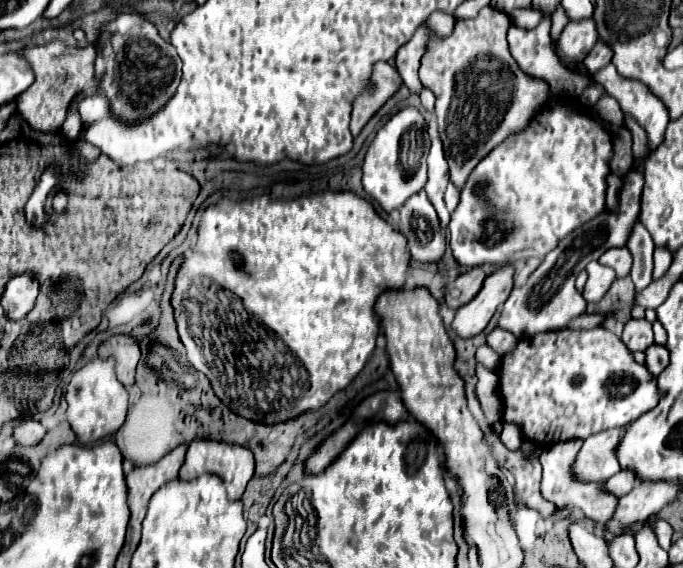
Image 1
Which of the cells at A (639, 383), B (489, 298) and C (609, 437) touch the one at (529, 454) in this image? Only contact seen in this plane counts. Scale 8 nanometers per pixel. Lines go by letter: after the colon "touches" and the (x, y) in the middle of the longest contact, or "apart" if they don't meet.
A: touches (534, 441)
B: apart
C: apart

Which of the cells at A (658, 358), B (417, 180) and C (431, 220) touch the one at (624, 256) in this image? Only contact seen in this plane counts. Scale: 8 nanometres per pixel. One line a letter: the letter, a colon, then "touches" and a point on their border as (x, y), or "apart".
A: apart
B: apart
C: apart

